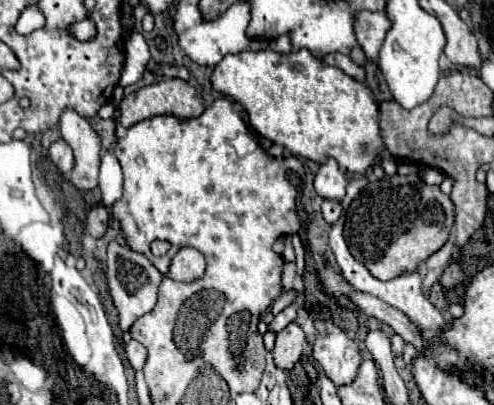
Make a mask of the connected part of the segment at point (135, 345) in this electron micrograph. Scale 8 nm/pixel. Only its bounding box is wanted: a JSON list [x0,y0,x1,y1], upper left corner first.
[125,339,147,371]

